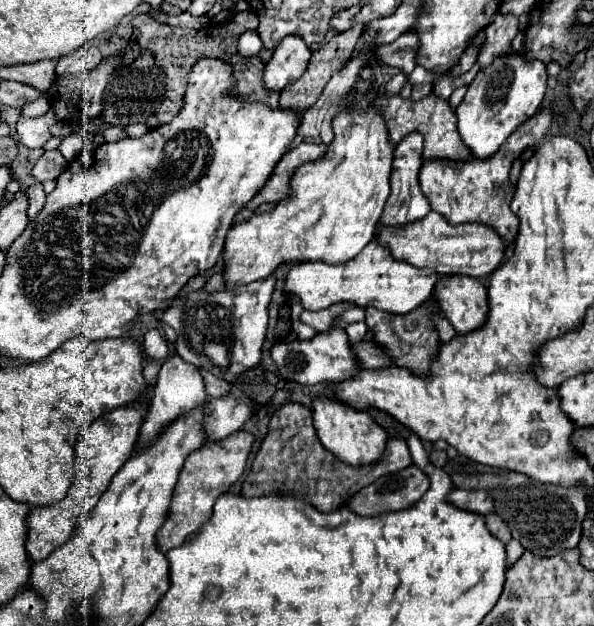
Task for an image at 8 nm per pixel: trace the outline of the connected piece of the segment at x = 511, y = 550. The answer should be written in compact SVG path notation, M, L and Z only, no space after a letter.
M512 538L512 540L506 544L506 552L508 552L508 566L512 566L512 562L518 560L518 558L524 554L524 548L522 548L522 544L520 544L518 540Z

